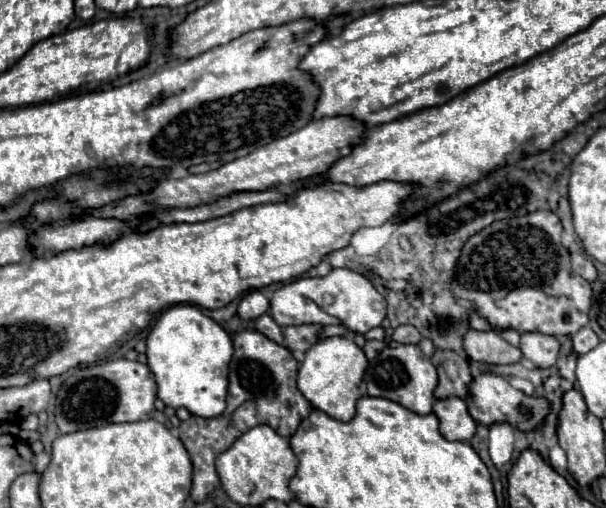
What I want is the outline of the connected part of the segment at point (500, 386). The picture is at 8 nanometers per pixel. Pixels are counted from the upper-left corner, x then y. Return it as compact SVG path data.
M480 373L478 377L472 379L470 383L470 393L466 397L466 405L468 405L468 411L472 415L472 419L476 419L476 423L482 423L482 425L492 425L492 423L510 423L522 431L530 431L530 429L536 429L542 419L548 415L548 401L546 399L534 399L534 397L528 397L524 395L522 391L514 389L506 377L500 377L500 375L494 375L494 373Z

